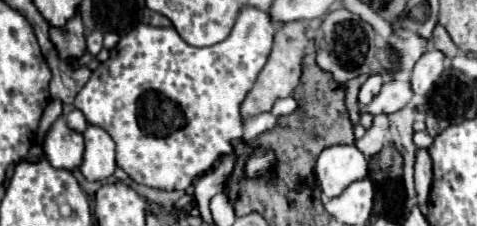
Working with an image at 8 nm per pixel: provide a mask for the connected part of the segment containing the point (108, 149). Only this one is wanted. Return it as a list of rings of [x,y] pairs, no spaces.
[[[89,125],[83,133],[85,137],[85,153],[79,171],[89,181],[103,181],[115,171],[115,143],[97,125]]]

